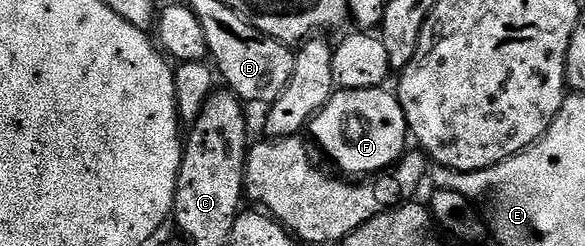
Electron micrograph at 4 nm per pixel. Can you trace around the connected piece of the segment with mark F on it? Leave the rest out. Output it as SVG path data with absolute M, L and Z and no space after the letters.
M383 87L362 89L361 91L339 89L332 93L329 103L325 103L323 110L312 119L309 133L315 136L316 143L347 172L344 174L378 175L390 170L408 148L409 130L405 119L405 111L401 107L398 96L394 92L386 93L387 91Z

